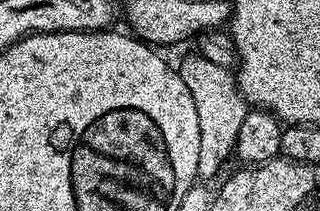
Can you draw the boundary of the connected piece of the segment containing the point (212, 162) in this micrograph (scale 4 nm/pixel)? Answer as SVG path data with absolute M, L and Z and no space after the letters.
M192 52L178 62L182 84L194 100L198 112L198 175L201 179L216 174L227 164L236 152L238 132L242 129L242 120L246 120L249 104L244 93L236 85L235 73L229 67L210 64L198 52Z

